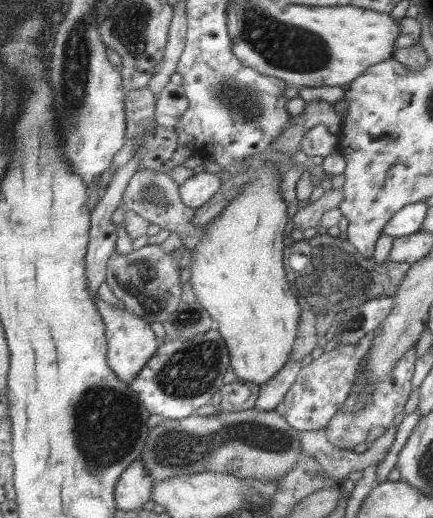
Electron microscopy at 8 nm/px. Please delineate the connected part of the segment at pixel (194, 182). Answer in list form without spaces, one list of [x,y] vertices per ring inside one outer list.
[[[199,172],[182,185],[182,197],[189,207],[198,210],[206,206],[219,193],[223,184],[223,179],[217,173]]]

